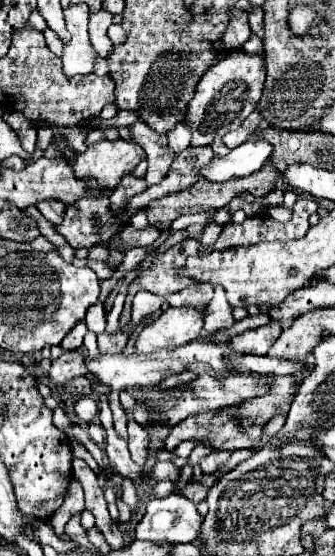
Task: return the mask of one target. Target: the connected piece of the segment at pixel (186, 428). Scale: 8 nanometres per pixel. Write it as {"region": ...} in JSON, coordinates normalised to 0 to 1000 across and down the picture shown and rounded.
{"region":[[[818,676],[818,701],[806,701],[806,709],[794,716],[764,716],[758,723],[728,723],[728,727],[663,737],[657,745],[645,741],[603,741],[603,745],[579,745],[561,748],[555,755],[531,759],[525,766],[513,766],[507,784],[496,788],[490,802],[496,809],[525,809],[543,795],[567,791],[567,795],[597,795],[597,799],[621,799],[633,809],[722,809],[722,806],[764,806],[767,799],[788,782],[788,768],[800,755],[824,745],[824,737],[848,737],[860,741],[866,734],[866,716],[878,705],[878,680],[872,676]]]}

